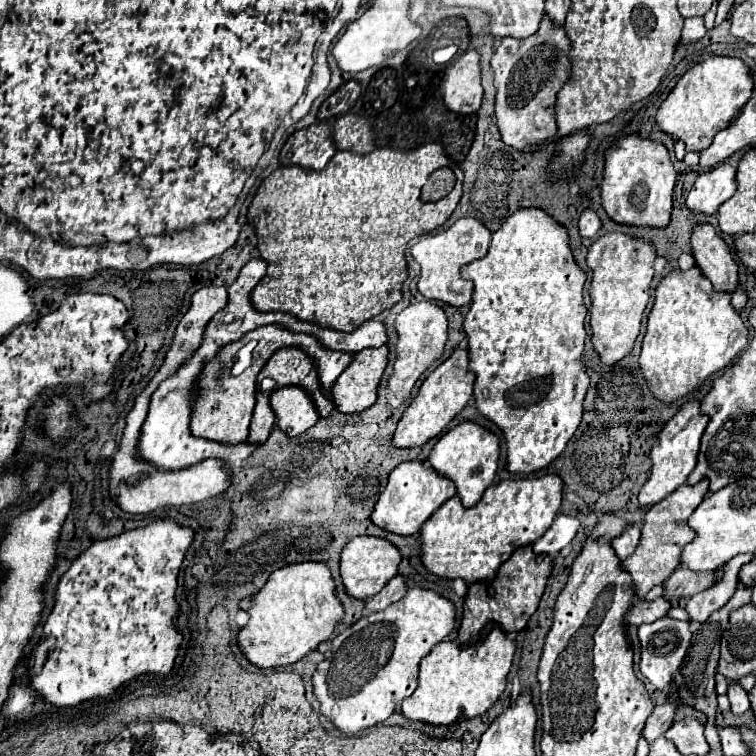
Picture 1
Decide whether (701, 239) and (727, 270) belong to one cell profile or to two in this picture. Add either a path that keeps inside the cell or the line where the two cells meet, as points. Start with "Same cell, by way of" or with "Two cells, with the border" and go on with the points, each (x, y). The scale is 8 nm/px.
Same cell, by way of (703, 250)

